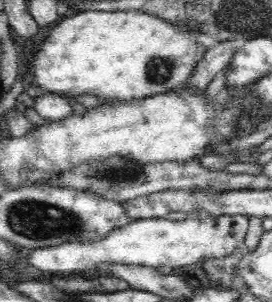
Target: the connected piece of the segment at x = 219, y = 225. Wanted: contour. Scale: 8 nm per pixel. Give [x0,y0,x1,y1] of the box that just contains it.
[26,214,248,277]

